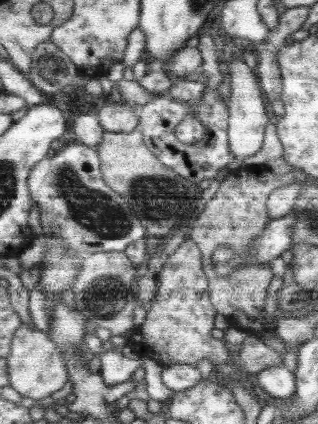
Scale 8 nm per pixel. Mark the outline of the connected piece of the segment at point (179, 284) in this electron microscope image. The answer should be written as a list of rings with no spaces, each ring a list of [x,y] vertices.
[[[186,238],[179,247],[171,254],[163,264],[163,268],[158,275],[158,287],[155,297],[151,302],[151,308],[147,311],[145,322],[140,327],[134,327],[129,343],[134,346],[134,350],[140,356],[148,356],[155,362],[161,363],[163,366],[171,366],[172,364],[190,364],[197,367],[197,363],[202,358],[209,358],[213,362],[214,369],[212,378],[219,380],[220,375],[224,371],[231,373],[231,370],[222,370],[218,368],[218,364],[227,364],[232,354],[229,354],[229,346],[224,340],[213,340],[209,336],[209,332],[213,330],[213,318],[215,318],[215,308],[211,306],[209,300],[210,292],[207,292],[206,271],[203,268],[202,251],[198,247],[198,243],[193,239]]]

